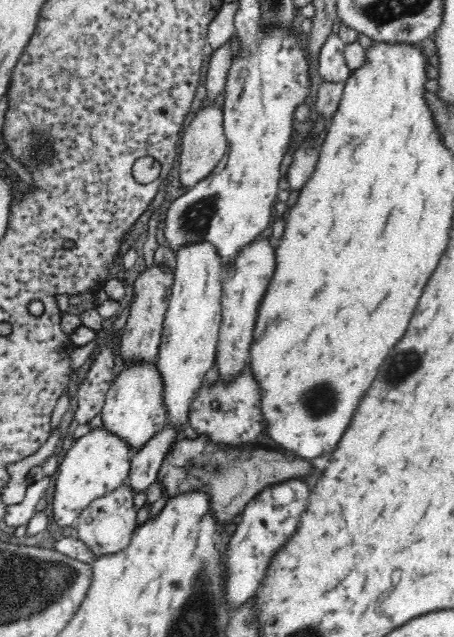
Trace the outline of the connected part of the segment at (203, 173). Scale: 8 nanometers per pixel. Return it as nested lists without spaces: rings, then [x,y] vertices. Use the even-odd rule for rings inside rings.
[[[211,105],[199,108],[199,112],[182,134],[180,165],[178,165],[182,186],[190,189],[209,177],[210,173],[213,173],[219,165],[227,147],[228,144],[223,130],[222,110]]]

